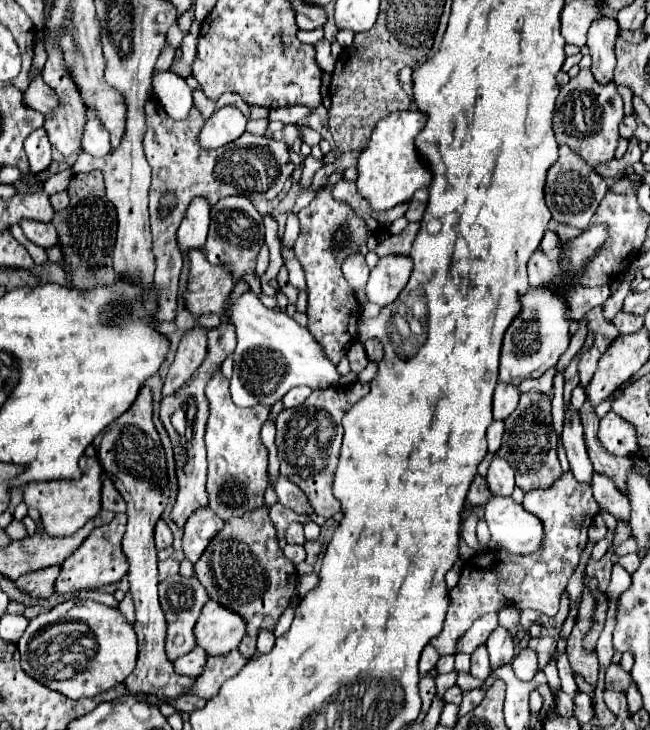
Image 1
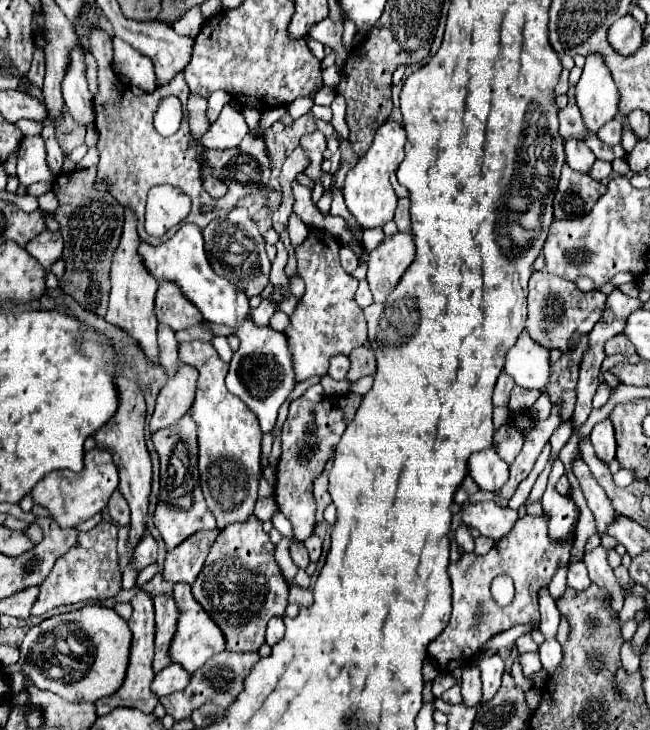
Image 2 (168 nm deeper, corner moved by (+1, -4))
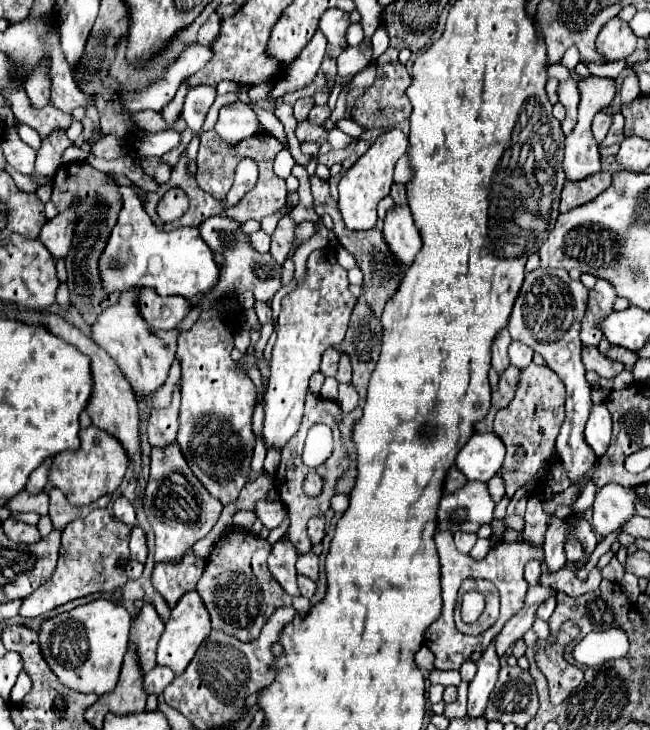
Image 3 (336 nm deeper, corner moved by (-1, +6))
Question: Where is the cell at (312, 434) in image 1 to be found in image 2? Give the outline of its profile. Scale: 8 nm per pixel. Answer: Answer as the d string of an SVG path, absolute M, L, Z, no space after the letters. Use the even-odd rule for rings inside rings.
M347 394L337 398L325 398L321 402L309 402L307 398L297 398L289 406L289 416L283 424L283 452L277 466L277 484L275 484L275 502L285 518L293 526L293 536L297 542L307 540L315 528L315 498L313 498L313 480L323 472L323 466L333 450L339 444L347 424L355 418L355 412L361 404L359 394Z

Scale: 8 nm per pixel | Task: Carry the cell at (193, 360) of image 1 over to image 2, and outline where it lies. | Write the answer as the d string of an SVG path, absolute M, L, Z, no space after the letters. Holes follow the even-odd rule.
M183 364L157 396L157 406L149 424L151 434L155 434L155 430L173 426L175 422L179 422L179 418L183 418L183 414L187 414L193 402L195 384L197 384L197 370L193 366Z

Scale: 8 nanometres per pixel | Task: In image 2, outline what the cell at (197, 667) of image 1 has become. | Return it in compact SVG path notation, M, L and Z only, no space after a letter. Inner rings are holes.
M169 664L165 666L153 680L151 684L151 690L155 692L155 696L167 696L167 694L173 694L173 692L179 692L183 690L183 686L187 686L189 682L189 674L179 666L179 664Z

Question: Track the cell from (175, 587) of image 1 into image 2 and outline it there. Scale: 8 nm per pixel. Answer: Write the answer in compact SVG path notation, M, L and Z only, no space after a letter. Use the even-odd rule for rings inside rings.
M157 596L155 600L155 658L153 658L153 672L157 674L165 666L169 666L169 644L177 628L179 610L175 606L173 596Z

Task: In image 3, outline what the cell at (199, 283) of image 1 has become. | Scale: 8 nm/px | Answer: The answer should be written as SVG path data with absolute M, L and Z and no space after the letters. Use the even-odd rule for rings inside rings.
M143 288L139 296L139 308L151 328L169 330L175 328L189 312L191 304L183 296L159 296L153 288Z

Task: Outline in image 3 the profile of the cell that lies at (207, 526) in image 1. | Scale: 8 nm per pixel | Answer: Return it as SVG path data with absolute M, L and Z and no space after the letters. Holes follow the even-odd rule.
M189 550L181 560L177 562L165 562L155 564L153 570L153 586L163 594L163 598L173 604L187 592L197 586L197 580L201 578L205 568L205 560L195 556L193 550Z

